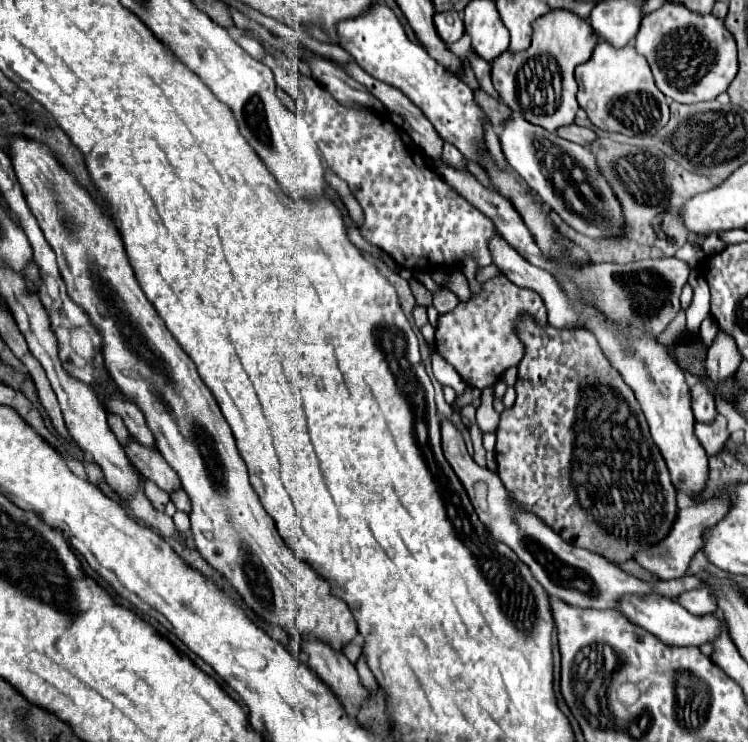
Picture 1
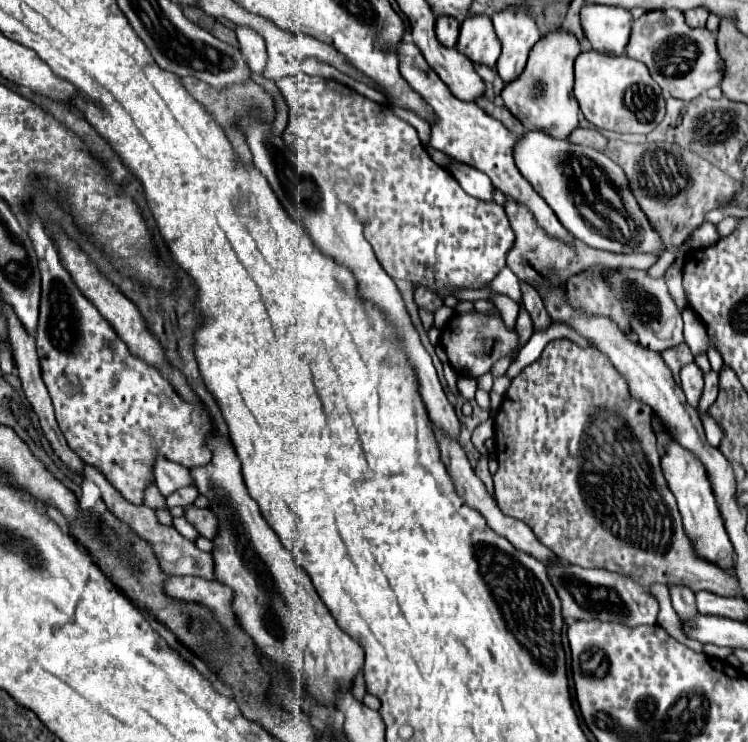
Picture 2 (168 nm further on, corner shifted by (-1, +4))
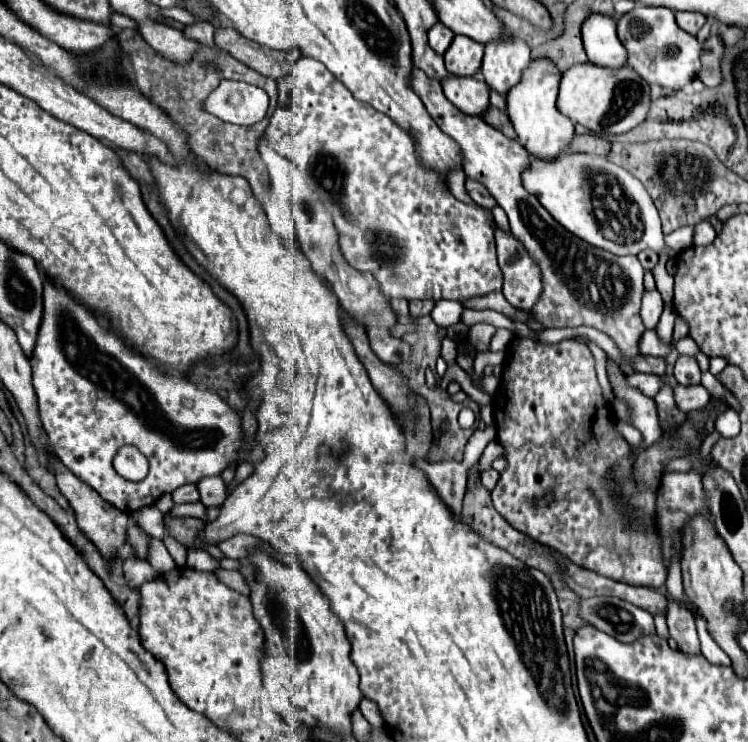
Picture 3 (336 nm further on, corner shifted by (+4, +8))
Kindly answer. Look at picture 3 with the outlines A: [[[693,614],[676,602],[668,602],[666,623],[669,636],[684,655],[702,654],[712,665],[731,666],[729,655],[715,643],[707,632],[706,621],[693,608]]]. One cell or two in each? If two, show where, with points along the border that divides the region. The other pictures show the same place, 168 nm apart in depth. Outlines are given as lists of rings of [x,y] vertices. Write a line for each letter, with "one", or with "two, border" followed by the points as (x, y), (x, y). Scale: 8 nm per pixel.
A: two, border (693, 613), (697, 633), (701, 653)

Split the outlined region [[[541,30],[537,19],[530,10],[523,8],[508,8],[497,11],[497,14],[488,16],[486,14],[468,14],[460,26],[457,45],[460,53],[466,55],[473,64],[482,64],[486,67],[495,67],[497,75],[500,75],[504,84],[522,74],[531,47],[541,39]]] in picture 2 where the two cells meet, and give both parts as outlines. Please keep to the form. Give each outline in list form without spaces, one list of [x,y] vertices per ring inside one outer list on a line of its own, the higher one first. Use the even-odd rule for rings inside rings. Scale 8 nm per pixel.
[[[508,8],[497,11],[491,18],[498,40],[502,43],[495,69],[505,84],[522,74],[531,47],[541,39],[542,34],[530,10]]]
[[[468,14],[460,26],[455,47],[471,59],[473,64],[480,63],[494,68],[502,51],[502,43],[498,40],[491,16]]]

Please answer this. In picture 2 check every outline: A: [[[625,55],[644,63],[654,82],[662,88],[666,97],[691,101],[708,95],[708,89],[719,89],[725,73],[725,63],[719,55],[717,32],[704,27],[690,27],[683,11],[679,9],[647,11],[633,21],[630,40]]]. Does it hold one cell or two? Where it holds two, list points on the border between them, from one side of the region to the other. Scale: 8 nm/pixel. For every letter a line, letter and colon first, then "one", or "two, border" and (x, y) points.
A: one

